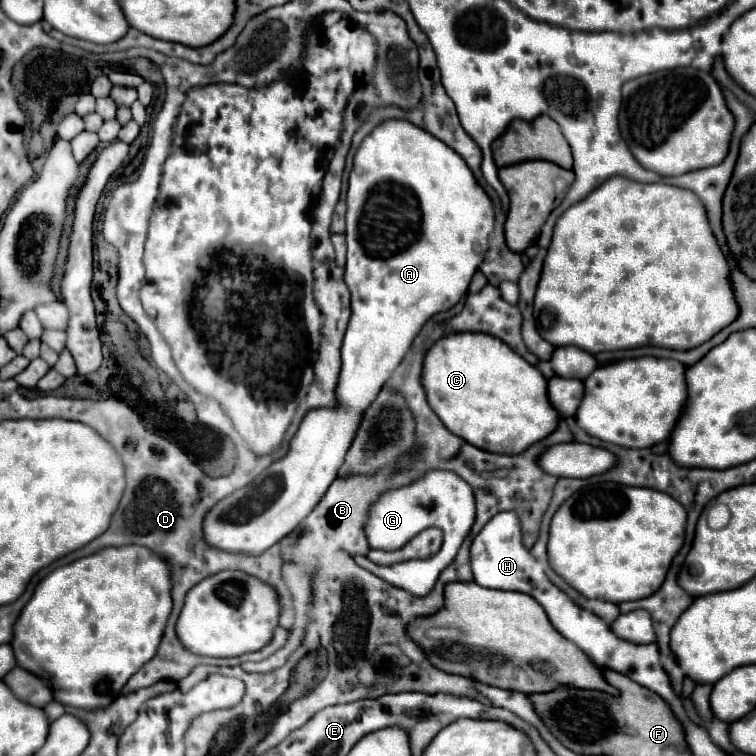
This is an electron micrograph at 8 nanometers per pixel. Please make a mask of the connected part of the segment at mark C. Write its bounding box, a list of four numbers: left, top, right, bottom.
[421,333,559,453]

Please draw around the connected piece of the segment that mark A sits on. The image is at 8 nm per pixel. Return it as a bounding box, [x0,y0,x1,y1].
[203,121,495,555]

